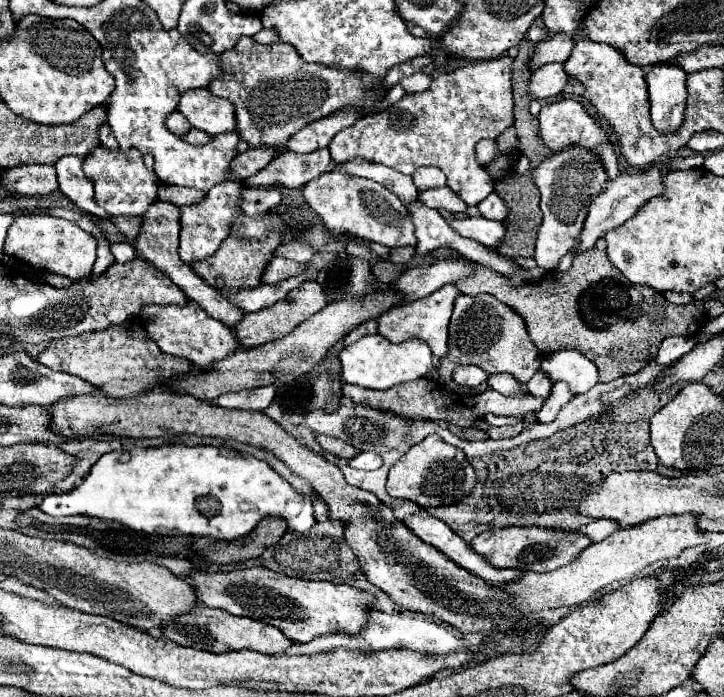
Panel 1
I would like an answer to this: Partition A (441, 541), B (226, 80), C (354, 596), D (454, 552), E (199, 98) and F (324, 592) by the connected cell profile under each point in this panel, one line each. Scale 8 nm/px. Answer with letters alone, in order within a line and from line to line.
A D
B
C F
E

